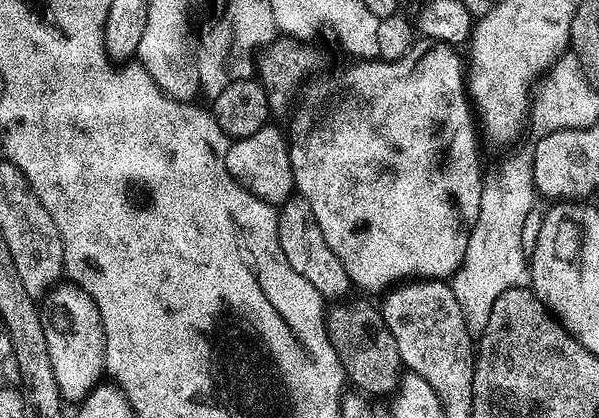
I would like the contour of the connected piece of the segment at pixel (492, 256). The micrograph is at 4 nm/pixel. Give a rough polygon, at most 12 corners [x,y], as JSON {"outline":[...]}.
{"outline":[[530,165],[483,174],[449,282],[472,340],[501,292],[528,285]]}

